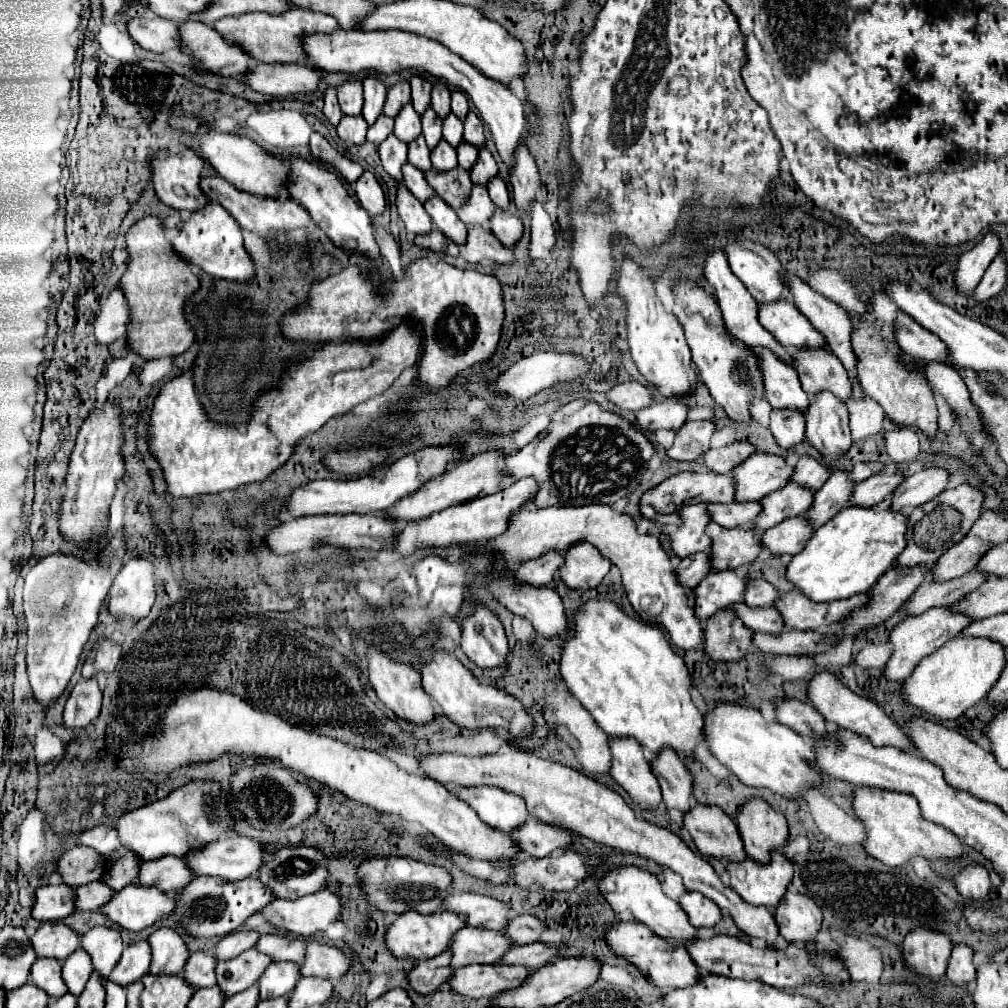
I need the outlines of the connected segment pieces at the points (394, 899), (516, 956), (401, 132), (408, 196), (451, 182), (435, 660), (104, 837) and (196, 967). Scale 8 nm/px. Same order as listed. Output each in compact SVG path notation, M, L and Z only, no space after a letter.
M388 856L388 858L370 858L358 864L358 882L370 906L384 914L402 914L416 910L420 914L432 914L438 910L438 904L446 898L446 888L452 882L452 876L438 866L416 862L412 858Z
M532 942L532 944L524 944L524 946L512 946L500 960L496 960L494 964L514 964L514 966L526 966L530 970L540 968L542 964L550 964L550 960L556 956L558 952L554 948L544 946L542 942Z
M412 102L404 104L398 112L394 134L404 142L410 142L414 140L414 136L420 136L420 114L412 108Z
M398 186L398 194L396 194L396 208L400 218L406 224L406 230L412 234L422 234L422 232L430 232L432 228L432 220L426 214L422 202L404 186Z
M456 166L448 172L440 172L436 168L430 168L424 172L428 184L436 190L436 194L450 204L450 208L458 210L466 202L466 196L470 194L470 176L468 170L462 166Z
M444 650L434 652L422 668L422 686L438 702L442 714L466 730L506 730L514 740L532 736L534 720L524 704L502 688L480 684L480 680L466 666L462 666L454 654Z
M94 826L90 830L84 830L78 836L78 842L82 846L94 848L102 856L106 856L106 852L112 852L114 848L120 846L118 844L118 834L114 832L114 828L108 828L108 826Z
M194 952L194 954L190 954L190 958L184 964L182 978L194 990L216 986L214 984L214 966L216 966L216 960L214 960L212 954L208 954L208 952Z

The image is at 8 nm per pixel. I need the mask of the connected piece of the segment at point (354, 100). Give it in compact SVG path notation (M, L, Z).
M346 80L338 86L338 102L344 114L356 116L362 112L362 82L360 80Z

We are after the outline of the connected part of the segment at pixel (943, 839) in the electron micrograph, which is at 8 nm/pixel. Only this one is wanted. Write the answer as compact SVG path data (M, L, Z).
M858 786L854 792L854 812L866 826L868 840L864 844L864 850L886 866L896 868L910 862L912 858L924 858L930 862L936 860L958 862L968 852L966 846L952 832L946 832L946 828L938 828L936 824L922 820L918 804L914 804L912 796Z

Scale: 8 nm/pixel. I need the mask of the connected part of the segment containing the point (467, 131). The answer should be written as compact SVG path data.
M468 112L466 120L464 120L464 140L474 144L476 148L478 148L478 144L484 146L484 126L474 112Z

